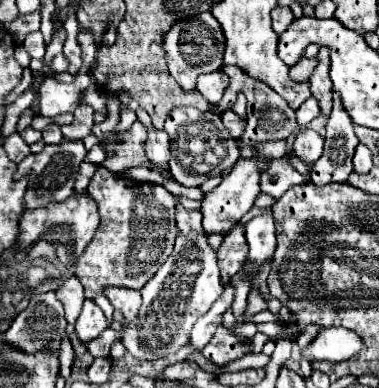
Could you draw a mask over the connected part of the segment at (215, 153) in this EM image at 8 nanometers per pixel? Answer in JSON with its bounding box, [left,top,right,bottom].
[164,108,238,186]

